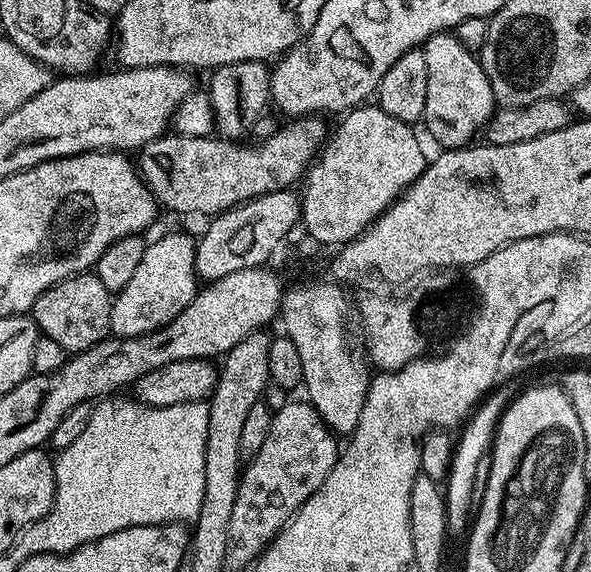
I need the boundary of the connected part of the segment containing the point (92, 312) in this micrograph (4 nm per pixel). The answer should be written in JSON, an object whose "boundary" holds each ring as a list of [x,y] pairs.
{"boundary":[[[95,273],[72,275],[70,279],[51,285],[33,302],[31,318],[37,323],[40,334],[51,337],[67,353],[91,349],[110,334],[113,295],[103,289],[103,281]]]}

